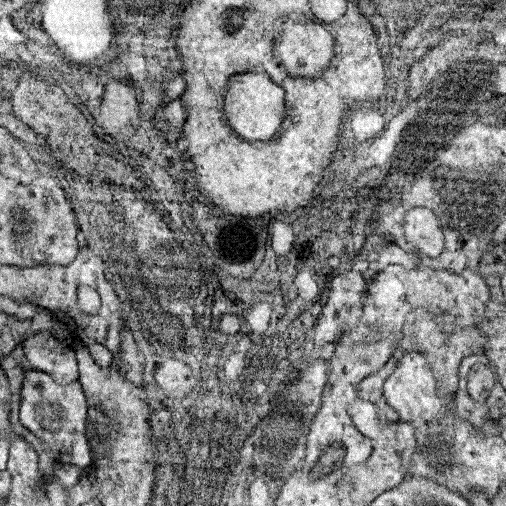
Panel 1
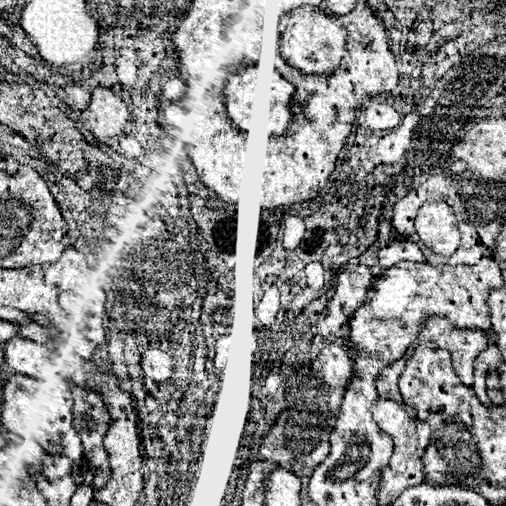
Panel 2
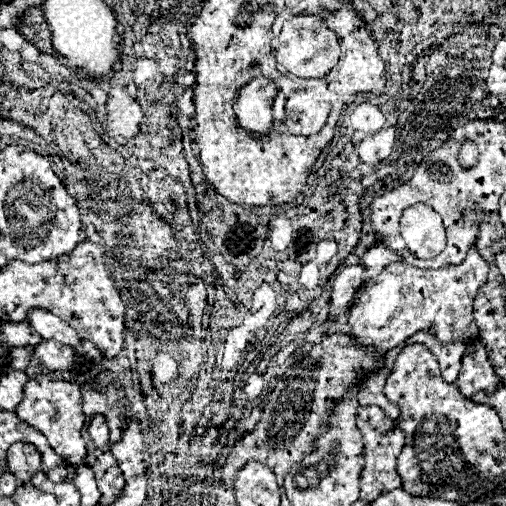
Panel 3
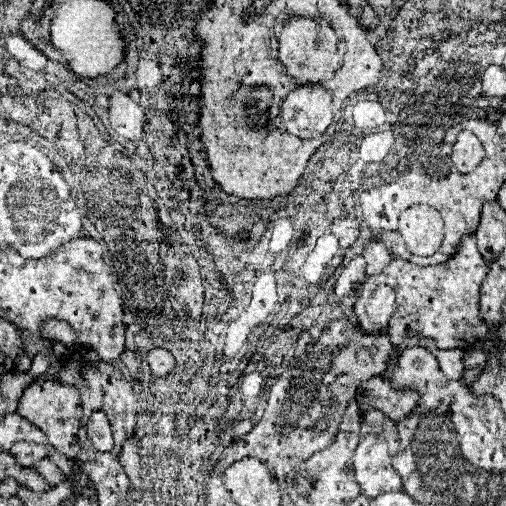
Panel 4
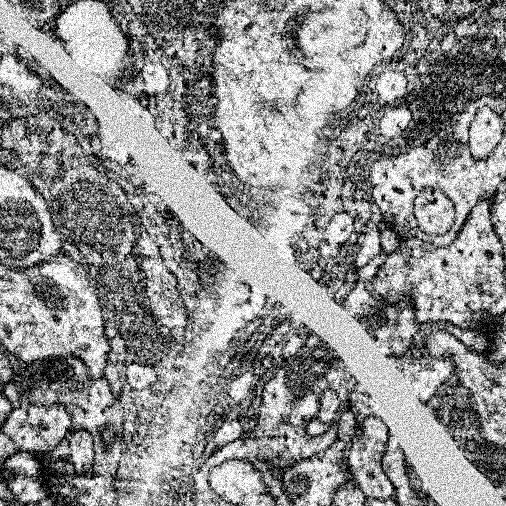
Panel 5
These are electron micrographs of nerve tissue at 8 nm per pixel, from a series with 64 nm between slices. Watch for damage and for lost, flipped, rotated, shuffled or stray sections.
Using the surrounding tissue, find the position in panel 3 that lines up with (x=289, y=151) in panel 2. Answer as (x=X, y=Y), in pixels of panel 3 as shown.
(x=275, y=155)

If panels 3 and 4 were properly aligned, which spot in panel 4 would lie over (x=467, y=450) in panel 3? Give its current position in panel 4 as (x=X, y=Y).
(x=467, y=450)

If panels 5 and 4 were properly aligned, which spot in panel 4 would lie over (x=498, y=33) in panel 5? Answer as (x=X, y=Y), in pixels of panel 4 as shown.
(x=471, y=61)

